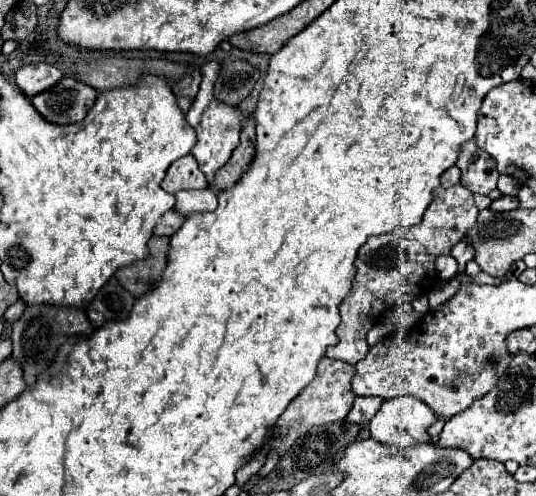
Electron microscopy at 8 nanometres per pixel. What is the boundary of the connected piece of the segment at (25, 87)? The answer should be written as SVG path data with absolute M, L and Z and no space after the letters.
M36 62L36 64L26 64L22 66L16 74L16 84L18 88L28 96L36 96L36 94L42 94L46 92L48 88L52 88L60 78L62 78L62 72L52 66L52 64L46 64L46 62Z

